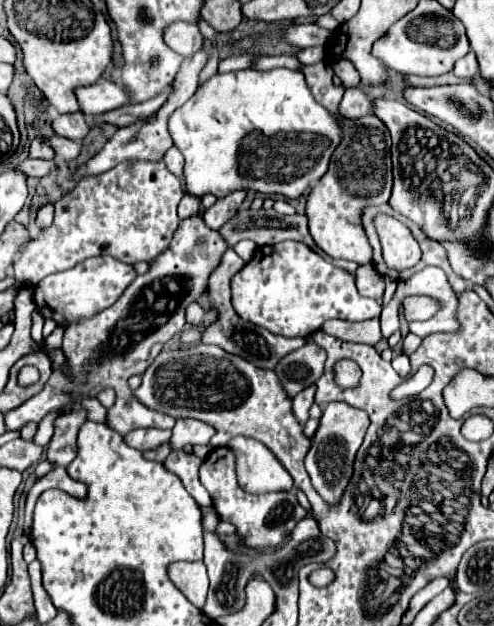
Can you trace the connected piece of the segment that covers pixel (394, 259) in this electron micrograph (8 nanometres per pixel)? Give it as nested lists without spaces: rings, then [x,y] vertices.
[[[377,215],[375,227],[383,245],[383,257],[387,265],[397,271],[415,267],[421,259],[421,249],[411,231],[397,219],[389,215]]]

